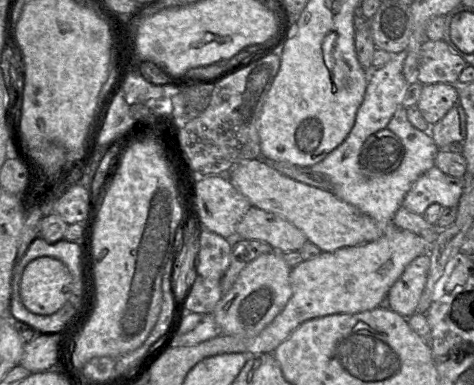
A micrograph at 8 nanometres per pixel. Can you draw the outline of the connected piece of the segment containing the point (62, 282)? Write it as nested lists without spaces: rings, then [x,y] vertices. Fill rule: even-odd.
[[[39,257],[23,271],[20,282],[21,303],[34,314],[53,314],[68,299],[71,282],[71,274],[61,261]]]

